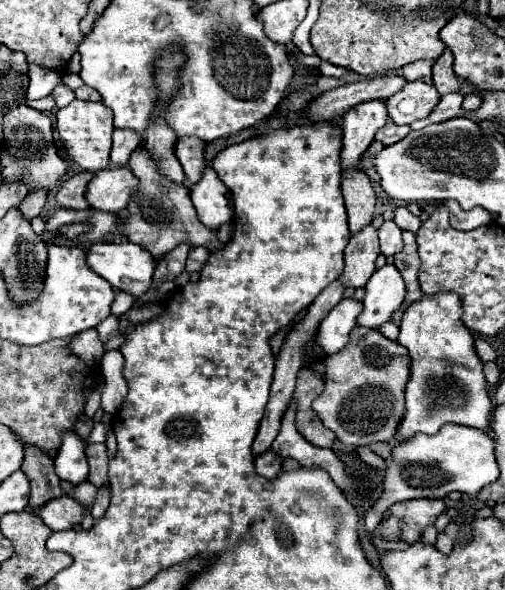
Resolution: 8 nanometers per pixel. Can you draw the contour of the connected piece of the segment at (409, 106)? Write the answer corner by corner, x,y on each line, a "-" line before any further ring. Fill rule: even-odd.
423,81
407,83
405,89
401,89
401,93
395,93
393,97
387,99
389,117
397,125
409,125
417,119
427,117
437,105
439,97
441,95
437,93
437,89
429,83

